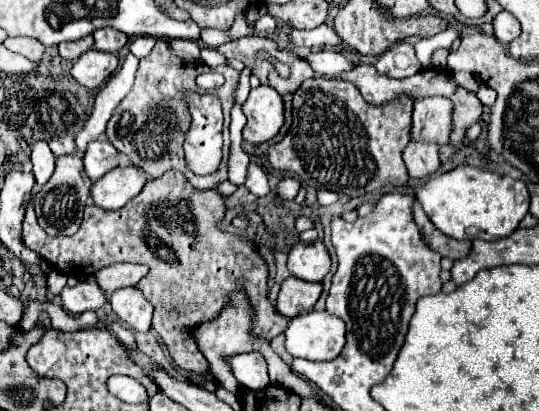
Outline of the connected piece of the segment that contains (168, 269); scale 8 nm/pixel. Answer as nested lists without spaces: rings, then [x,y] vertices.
[[[165,172],[161,178],[147,182],[145,188],[133,200],[129,200],[125,208],[121,208],[117,212],[107,212],[107,210],[101,210],[97,206],[87,206],[81,228],[73,236],[47,236],[45,230],[37,222],[35,210],[31,208],[33,202],[35,202],[35,192],[31,194],[31,200],[29,200],[27,212],[25,212],[23,242],[31,250],[35,250],[43,260],[47,260],[53,268],[61,270],[63,274],[77,276],[77,272],[79,272],[79,274],[87,276],[91,268],[95,268],[95,272],[97,272],[99,268],[105,268],[105,266],[115,264],[115,262],[141,262],[141,264],[147,264],[151,268],[149,274],[137,284],[137,288],[141,288],[145,298],[149,302],[153,302],[153,306],[155,306],[153,330],[167,344],[169,354],[173,356],[175,364],[185,368],[185,370],[193,370],[199,374],[205,374],[209,370],[209,364],[203,358],[203,354],[197,350],[193,336],[185,336],[185,332],[191,332],[195,326],[215,318],[219,314],[219,310],[225,306],[227,294],[237,290],[237,288],[247,290],[249,300],[255,308],[253,332],[257,336],[265,336],[267,340],[273,340],[289,324],[285,316],[275,312],[275,308],[271,306],[271,302],[267,298],[267,266],[265,266],[265,260],[259,256],[257,250],[253,250],[249,240],[245,240],[241,236],[225,234],[217,228],[217,222],[225,214],[223,196],[219,196],[213,190],[193,188],[183,178],[183,174],[179,174],[179,172]]]

